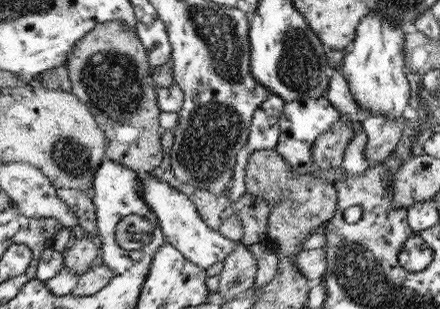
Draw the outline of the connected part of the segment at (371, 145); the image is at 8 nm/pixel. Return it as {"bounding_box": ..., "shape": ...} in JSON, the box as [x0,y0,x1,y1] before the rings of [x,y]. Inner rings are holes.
{"bounding_box":[360,109,408,166],"shape":[[[360,109],[360,121],[368,141],[364,156],[368,166],[375,165],[378,161],[384,161],[389,154],[397,149],[397,144],[402,137],[402,131],[406,129],[408,119],[389,119],[382,115],[375,115],[368,109]]]}

